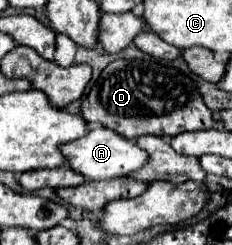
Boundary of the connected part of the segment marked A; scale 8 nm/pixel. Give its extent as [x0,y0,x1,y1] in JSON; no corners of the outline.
[60,126,150,180]

